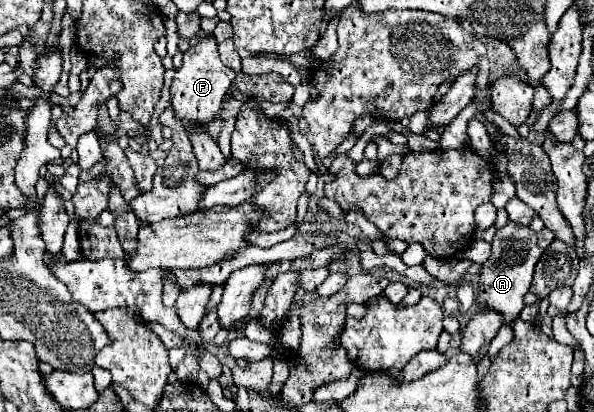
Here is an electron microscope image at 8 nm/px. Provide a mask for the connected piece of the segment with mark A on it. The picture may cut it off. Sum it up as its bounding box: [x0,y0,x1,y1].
[477,222,553,322]

